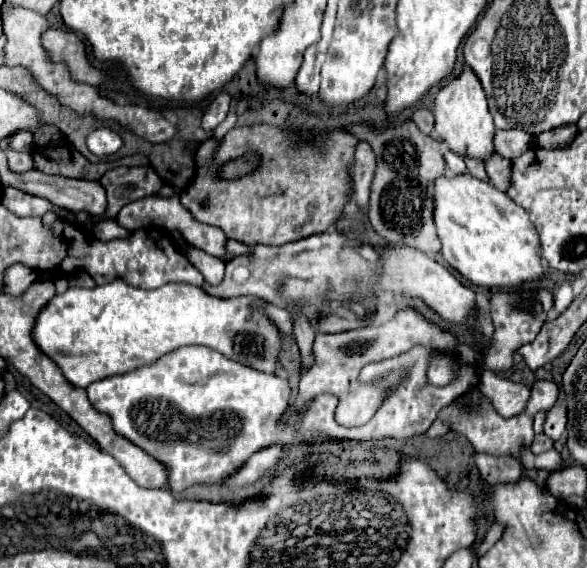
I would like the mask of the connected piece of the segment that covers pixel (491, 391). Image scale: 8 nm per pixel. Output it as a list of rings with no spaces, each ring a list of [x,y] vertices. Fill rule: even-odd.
[[[484,370],[480,376],[480,386],[484,386],[484,396],[494,402],[494,408],[504,416],[522,414],[530,398],[530,386],[516,384],[510,380],[498,378],[494,372]]]

